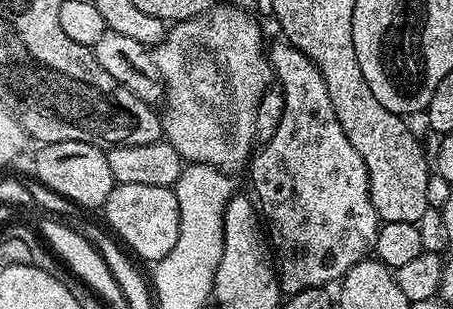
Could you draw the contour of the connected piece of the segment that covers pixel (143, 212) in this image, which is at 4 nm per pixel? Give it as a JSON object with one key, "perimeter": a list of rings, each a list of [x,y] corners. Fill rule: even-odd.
{"perimeter":[[[146,183],[113,184],[104,204],[102,216],[108,220],[107,228],[141,262],[155,263],[166,255],[170,255],[170,250],[178,239],[178,223],[180,222],[178,199],[169,187],[146,187]]]}

